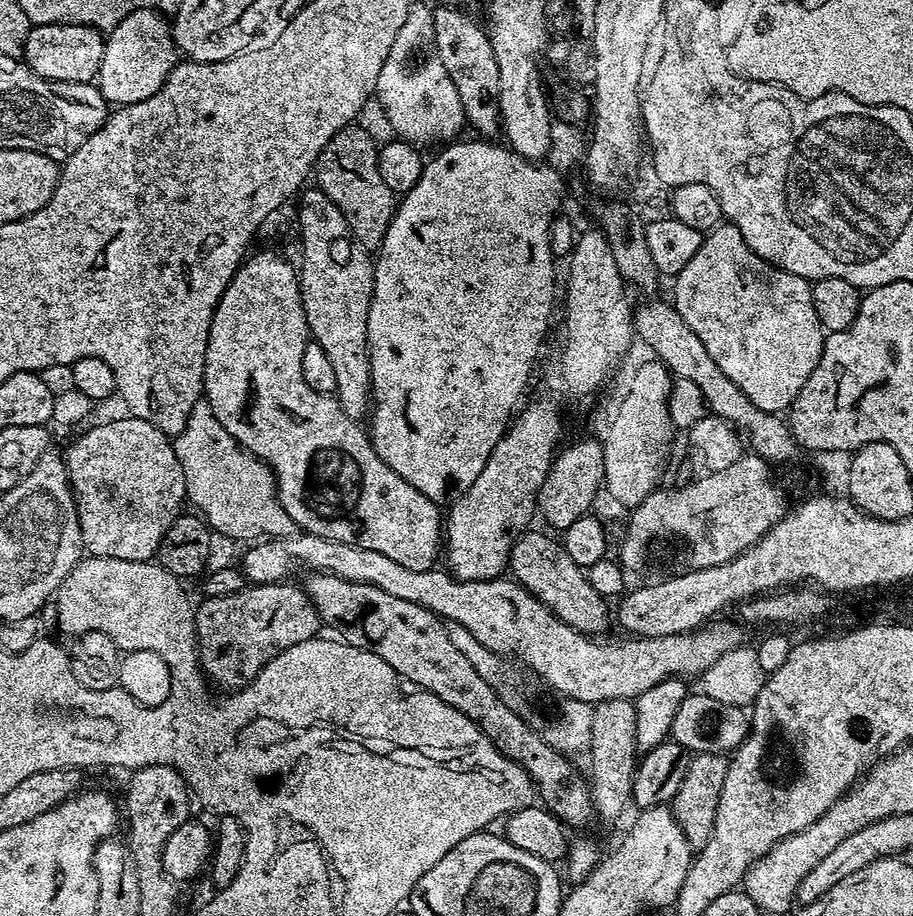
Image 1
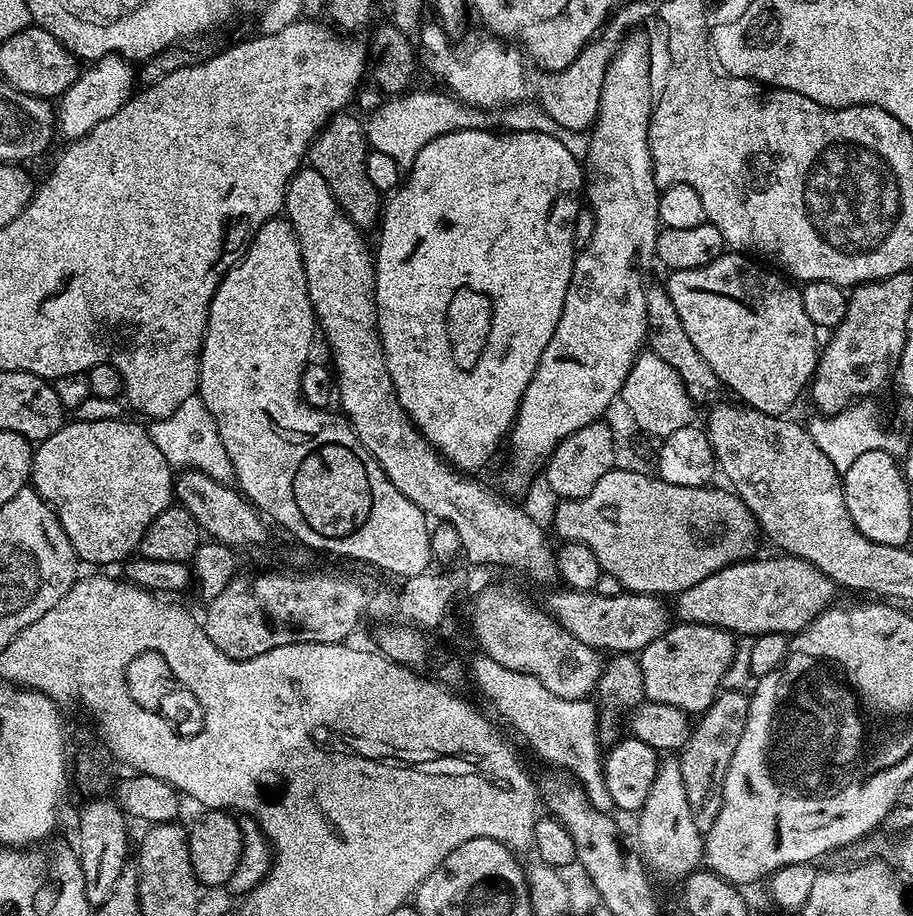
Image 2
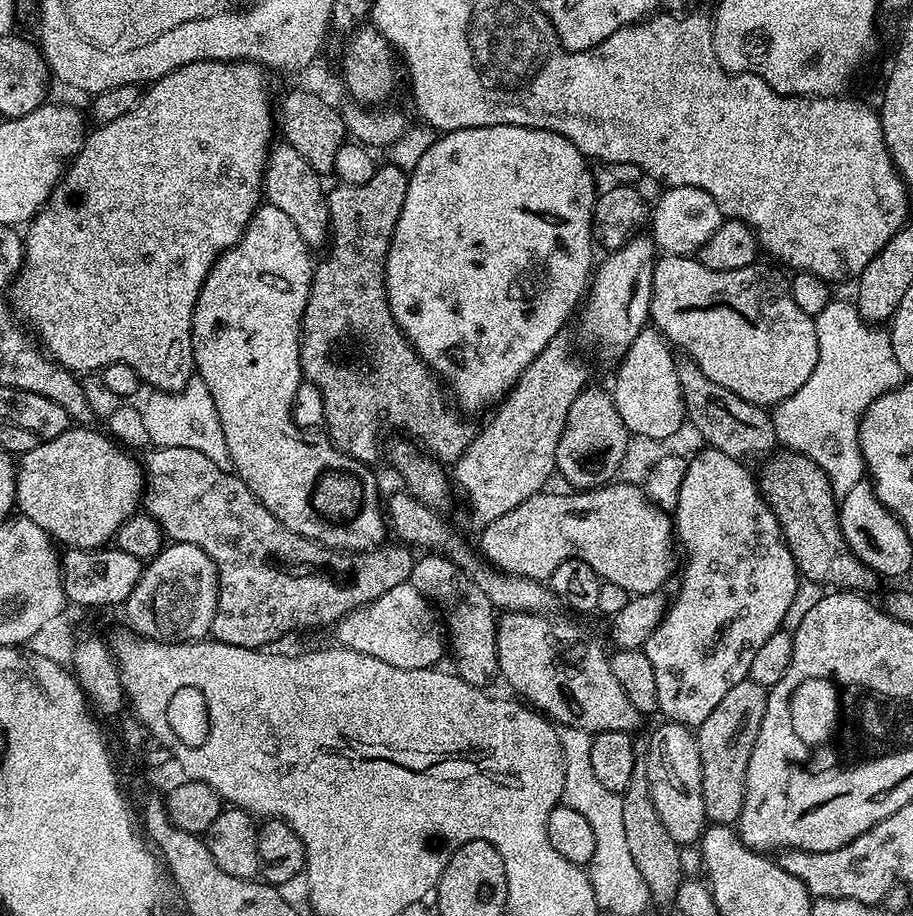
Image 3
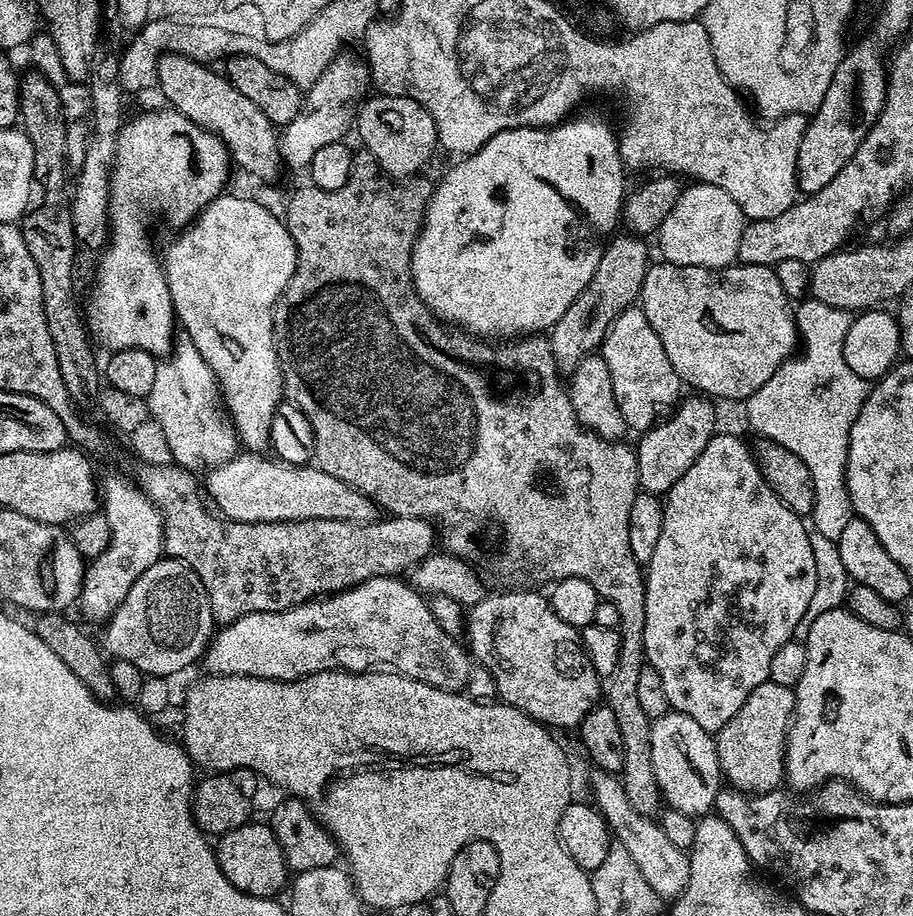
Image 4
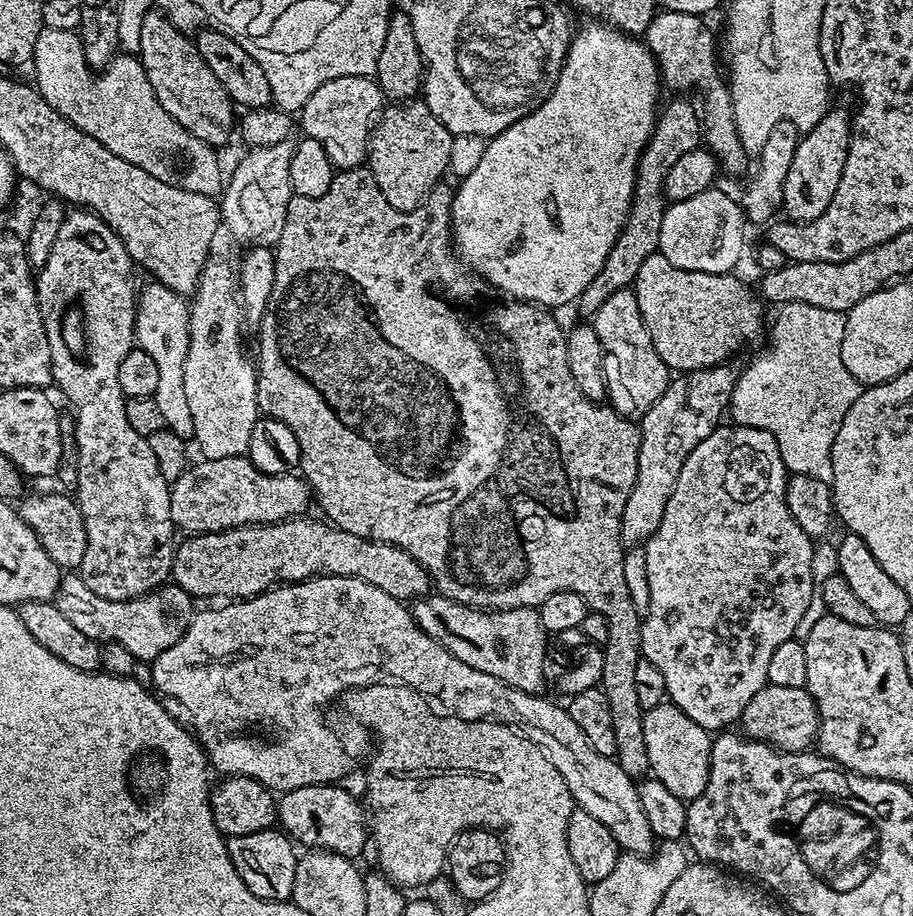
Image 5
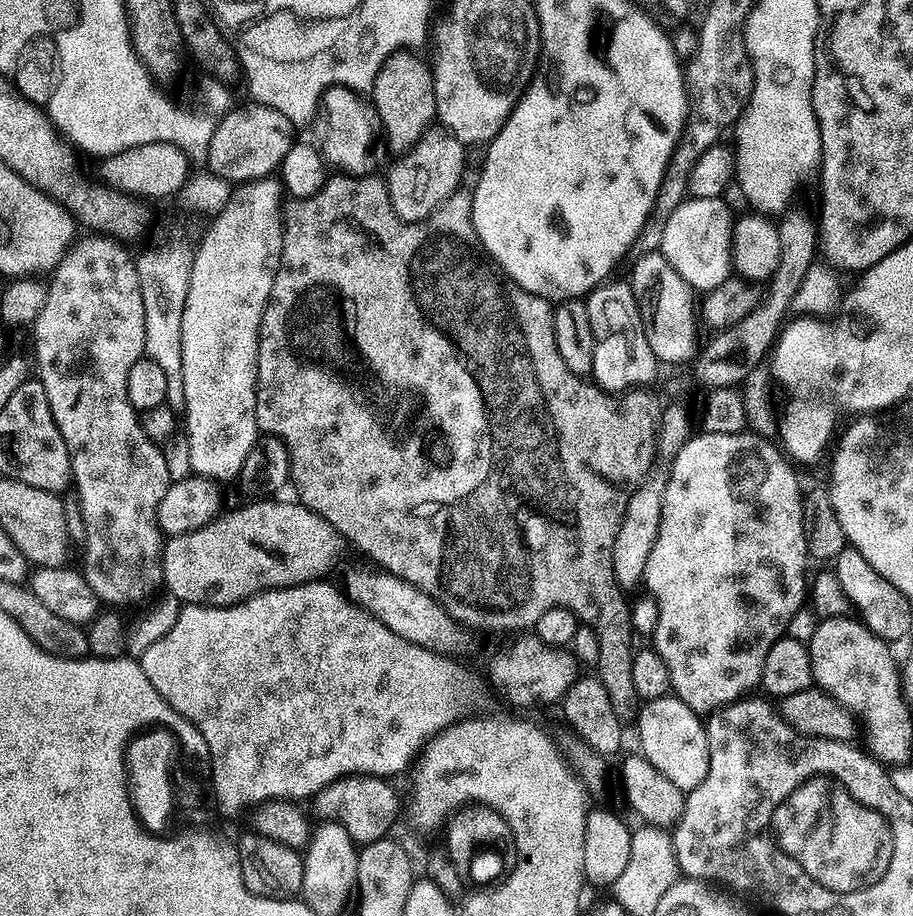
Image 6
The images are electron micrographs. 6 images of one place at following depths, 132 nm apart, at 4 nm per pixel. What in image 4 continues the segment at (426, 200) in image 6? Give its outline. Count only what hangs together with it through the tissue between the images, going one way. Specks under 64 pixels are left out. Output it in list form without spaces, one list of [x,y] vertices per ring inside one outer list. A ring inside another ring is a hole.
[[[372,96],[354,116],[354,132],[360,135],[363,151],[374,154],[383,175],[403,182],[415,177],[438,152],[434,118],[413,96]]]

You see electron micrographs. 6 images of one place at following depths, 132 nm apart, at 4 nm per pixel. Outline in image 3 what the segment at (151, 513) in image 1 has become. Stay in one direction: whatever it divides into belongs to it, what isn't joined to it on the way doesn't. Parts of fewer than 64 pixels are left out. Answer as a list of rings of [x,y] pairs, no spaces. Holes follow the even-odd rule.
[[[69,426],[58,438],[50,438],[50,442],[42,442],[42,446],[34,446],[34,450],[21,452],[16,464],[16,502],[15,507],[19,515],[30,518],[34,526],[42,526],[46,535],[52,537],[57,545],[65,549],[70,548],[102,548],[105,547],[115,537],[116,532],[131,516],[137,515],[138,509],[142,504],[144,494],[144,469],[139,459],[135,460],[132,456],[127,456],[125,449],[116,440],[106,435],[103,431],[95,432],[92,426]]]

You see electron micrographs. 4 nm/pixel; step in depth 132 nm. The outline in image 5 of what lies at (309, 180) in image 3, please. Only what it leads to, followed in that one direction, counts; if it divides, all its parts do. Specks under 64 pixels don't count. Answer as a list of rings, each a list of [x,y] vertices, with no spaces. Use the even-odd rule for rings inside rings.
[[[149,10],[145,14],[145,18],[142,20],[138,59],[146,70],[146,78],[154,90],[162,110],[166,110],[166,114],[170,114],[170,118],[174,118],[176,127],[184,128],[194,138],[201,139],[202,142],[211,146],[219,146],[218,144],[227,142],[232,127],[235,129],[238,124],[237,114],[235,116],[232,113],[234,111],[232,100],[226,94],[222,82],[218,82],[218,78],[214,78],[214,70],[210,70],[210,66],[206,66],[202,54],[198,54],[195,39],[177,29],[163,11]]]

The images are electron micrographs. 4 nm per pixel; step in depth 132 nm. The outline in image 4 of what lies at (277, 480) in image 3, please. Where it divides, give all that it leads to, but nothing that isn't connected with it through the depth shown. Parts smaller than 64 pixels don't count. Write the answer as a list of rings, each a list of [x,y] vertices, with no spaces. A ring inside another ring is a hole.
[[[221,194],[216,199],[211,200],[200,211],[200,215],[195,217],[181,231],[185,232],[177,240],[169,242],[168,249],[162,252],[162,263],[164,266],[164,277],[170,286],[170,298],[176,311],[179,327],[192,339],[194,346],[198,346],[198,354],[202,354],[202,358],[206,358],[206,366],[210,366],[210,370],[216,376],[219,391],[222,393],[222,404],[224,396],[224,404],[228,407],[229,414],[232,415],[230,424],[238,437],[239,443],[243,447],[245,444],[248,447],[245,449],[249,453],[260,454],[269,447],[270,441],[268,435],[270,434],[270,426],[272,425],[272,416],[284,396],[284,379],[280,373],[280,363],[278,362],[276,343],[274,342],[274,330],[272,329],[272,309],[276,307],[282,293],[287,290],[290,278],[296,269],[296,247],[294,246],[294,238],[288,233],[288,225],[281,217],[279,220],[270,209],[263,208],[256,200],[247,200],[244,196],[228,195]]]

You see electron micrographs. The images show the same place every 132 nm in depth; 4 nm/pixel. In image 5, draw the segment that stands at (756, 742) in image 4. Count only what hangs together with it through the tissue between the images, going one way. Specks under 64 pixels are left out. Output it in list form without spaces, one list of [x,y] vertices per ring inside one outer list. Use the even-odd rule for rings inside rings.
[[[767,683],[746,706],[742,717],[742,732],[747,739],[762,740],[781,752],[802,752],[813,747],[820,730],[820,715],[807,687],[774,686]]]

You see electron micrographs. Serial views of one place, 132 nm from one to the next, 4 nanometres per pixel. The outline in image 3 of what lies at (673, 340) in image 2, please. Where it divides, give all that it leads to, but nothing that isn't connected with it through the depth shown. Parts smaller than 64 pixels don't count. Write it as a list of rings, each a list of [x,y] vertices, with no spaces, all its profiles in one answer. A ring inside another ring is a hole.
[[[686,355],[677,359],[676,369],[684,399],[684,415],[688,422],[698,426],[707,447],[722,450],[739,461],[743,461],[744,456],[764,456],[772,447],[777,447],[774,422],[767,407],[746,402],[738,398],[738,394],[718,386],[718,382],[710,382],[710,378],[706,378],[700,367]]]

